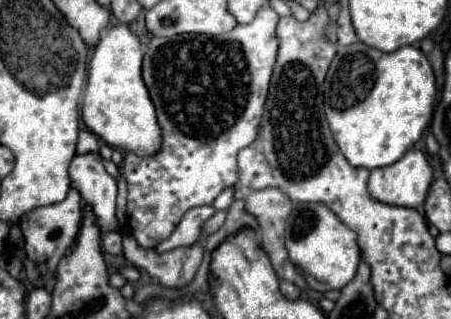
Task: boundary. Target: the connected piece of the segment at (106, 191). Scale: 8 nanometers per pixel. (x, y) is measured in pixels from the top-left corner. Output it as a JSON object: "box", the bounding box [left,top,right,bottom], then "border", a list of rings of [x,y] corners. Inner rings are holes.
{"box":[69,152,117,234],"border":[[[87,152],[75,156],[69,166],[69,176],[73,186],[81,192],[83,202],[93,208],[101,232],[105,234],[109,230],[117,230],[117,180],[105,170],[101,154]]]}

